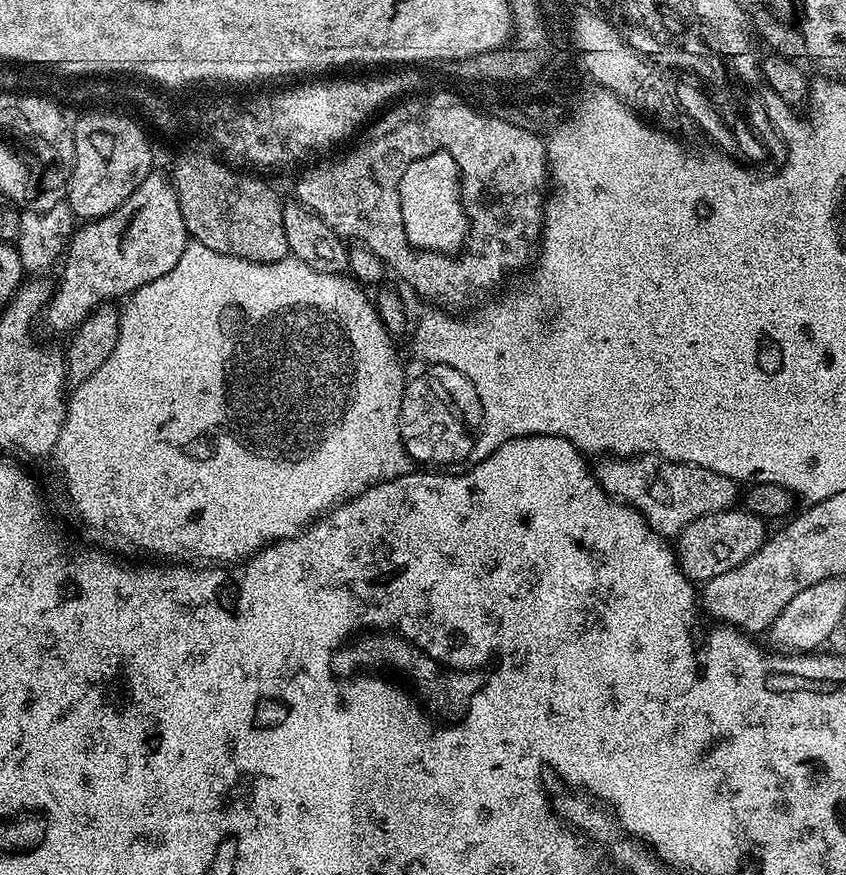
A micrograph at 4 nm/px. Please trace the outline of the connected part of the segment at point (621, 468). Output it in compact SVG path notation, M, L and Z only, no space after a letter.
M630 456L627 458L604 458L600 465L595 465L596 483L600 489L621 504L628 504L642 514L646 523L665 538L675 538L690 522L715 512L726 512L737 507L737 481L726 478L714 470L706 470L702 466L683 464L673 460L664 460L661 456Z

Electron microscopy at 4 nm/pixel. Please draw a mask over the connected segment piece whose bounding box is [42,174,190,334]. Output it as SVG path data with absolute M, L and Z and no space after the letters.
M159 174L146 177L138 186L138 190L134 190L134 194L130 194L130 198L122 202L122 206L118 206L100 220L81 223L73 231L72 239L68 241L66 249L68 265L64 268L60 285L57 288L55 285L51 293L42 313L42 320L45 320L56 332L71 333L79 328L82 321L99 304L127 298L142 286L154 282L154 278L162 278L162 274L170 274L170 270L178 266L178 258L182 258L188 243L190 237L186 230L186 222L182 222L182 210L178 210L178 198L171 179L167 175L159 176Z

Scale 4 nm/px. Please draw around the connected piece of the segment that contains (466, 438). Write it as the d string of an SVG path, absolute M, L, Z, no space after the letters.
M433 364L427 365L420 374L416 375L413 379L412 377L405 383L403 392L403 402L400 407L400 437L403 440L403 446L407 451L407 454L411 459L420 464L424 462L426 466L442 466L440 464L452 464L454 462L462 461L467 455L470 456L475 449L475 432L481 427L483 423L483 416L481 414L481 402L478 398L477 391L474 390L473 383L470 382L468 378L461 371L454 370L449 364Z

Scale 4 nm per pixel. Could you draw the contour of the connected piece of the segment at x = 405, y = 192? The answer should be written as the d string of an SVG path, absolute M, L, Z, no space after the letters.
M429 154L426 158L414 162L404 178L404 184L398 188L396 204L402 206L404 212L404 240L408 242L408 252L414 256L414 260L462 260L462 254L466 250L468 238L474 234L476 220L470 216L466 200L458 198L456 186L454 186L454 162L443 154Z

